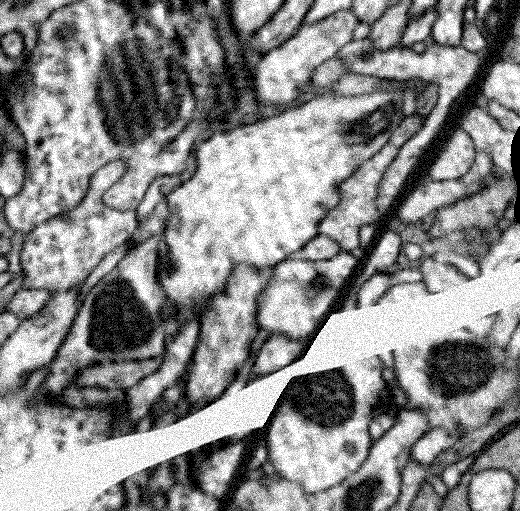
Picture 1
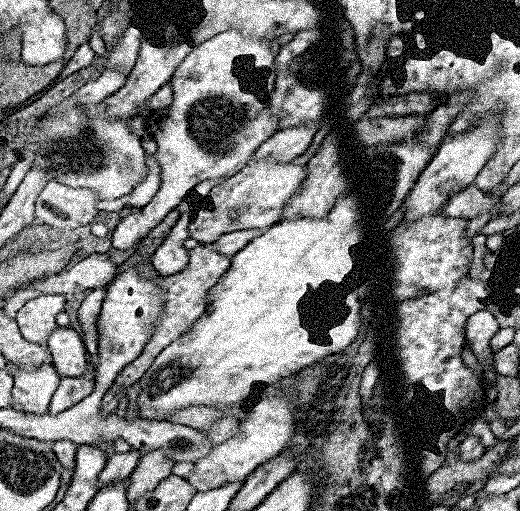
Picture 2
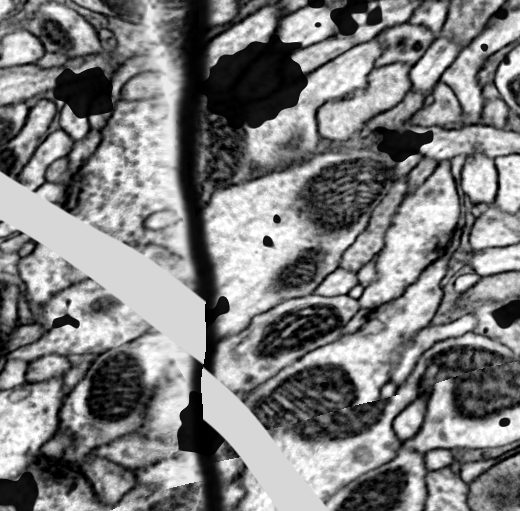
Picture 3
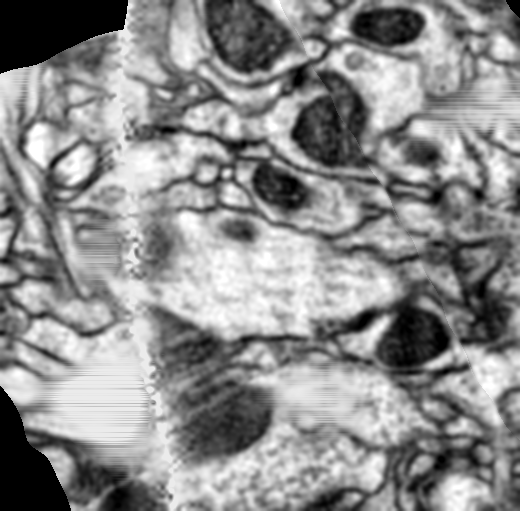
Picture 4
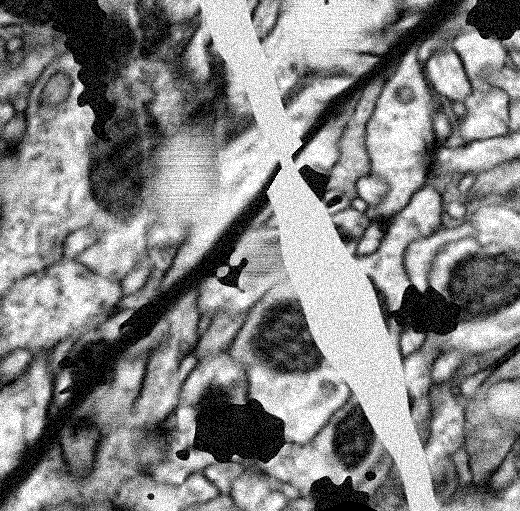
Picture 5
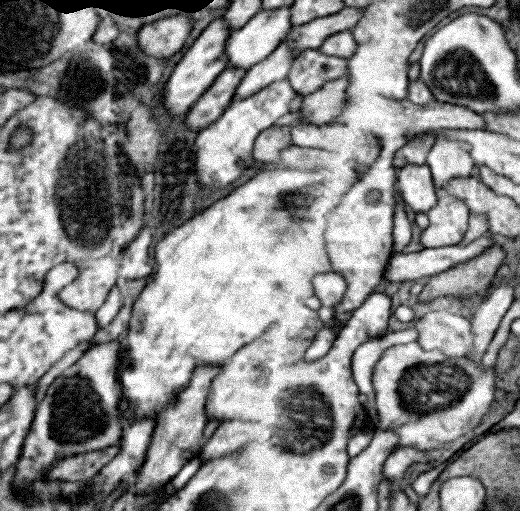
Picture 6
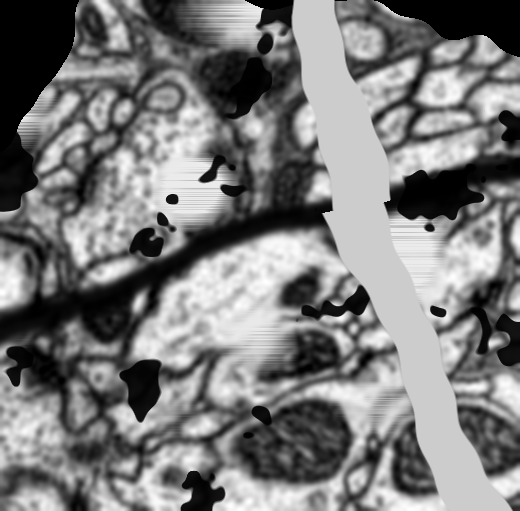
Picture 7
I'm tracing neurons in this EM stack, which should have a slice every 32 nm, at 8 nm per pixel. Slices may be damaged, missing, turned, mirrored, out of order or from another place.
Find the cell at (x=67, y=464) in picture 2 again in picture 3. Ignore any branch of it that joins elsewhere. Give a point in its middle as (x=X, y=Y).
(x=495, y=111)

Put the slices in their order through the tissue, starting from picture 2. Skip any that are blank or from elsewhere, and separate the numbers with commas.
2, 1, 6, 5, 4, 7, 3

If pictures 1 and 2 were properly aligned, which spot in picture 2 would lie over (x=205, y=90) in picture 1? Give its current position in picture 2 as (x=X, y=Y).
(x=349, y=402)

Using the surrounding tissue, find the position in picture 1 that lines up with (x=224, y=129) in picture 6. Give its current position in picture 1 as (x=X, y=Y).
(x=286, y=57)

